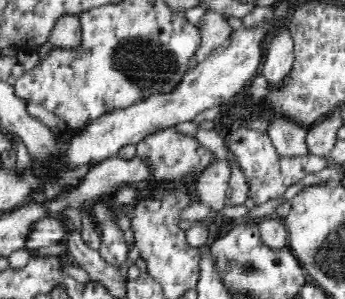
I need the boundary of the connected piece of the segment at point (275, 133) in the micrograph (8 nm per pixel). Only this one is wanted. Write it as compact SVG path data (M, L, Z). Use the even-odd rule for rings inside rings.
M264 118L271 121L267 134L271 138L274 148L277 148L277 156L287 159L310 155L307 145L308 128L296 124L293 120Z

